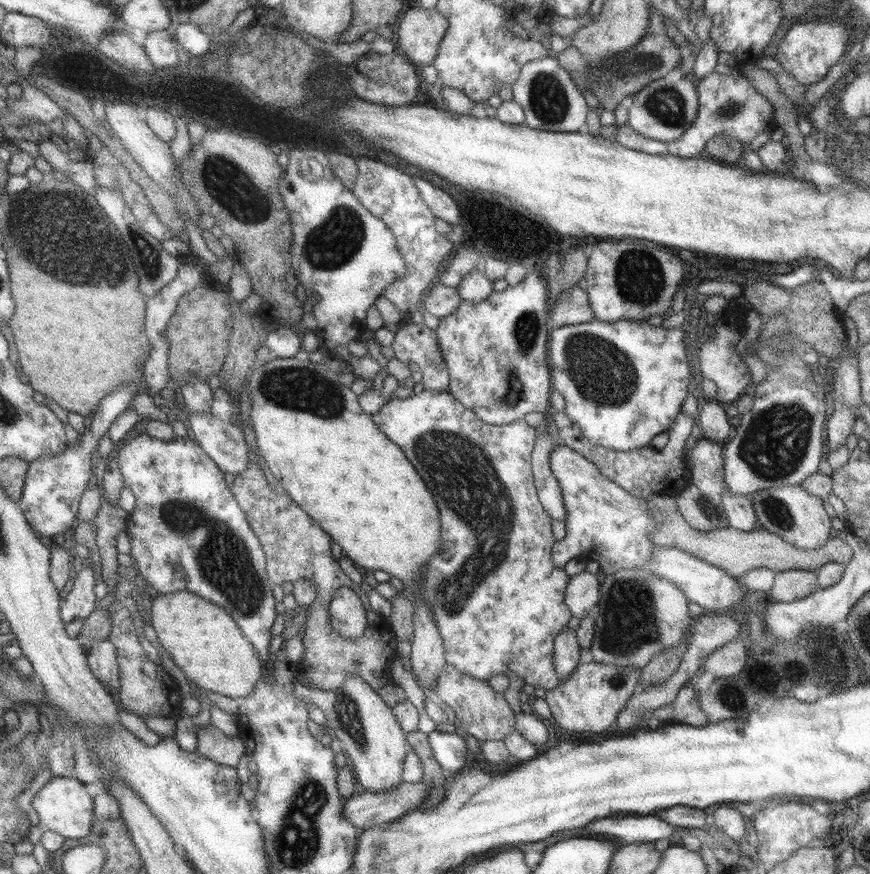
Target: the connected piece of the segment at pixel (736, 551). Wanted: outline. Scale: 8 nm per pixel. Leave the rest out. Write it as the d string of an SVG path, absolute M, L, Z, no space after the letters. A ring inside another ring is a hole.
M653 494L650 499L654 531L650 534L651 544L665 548L678 548L691 556L712 564L725 574L740 578L755 568L763 567L775 573L798 569L816 573L817 568L826 562L847 564L852 558L852 550L837 537L829 537L827 542L815 550L801 550L783 540L780 536L757 527L751 532L741 532L730 526L703 532L691 528L679 513L671 495Z

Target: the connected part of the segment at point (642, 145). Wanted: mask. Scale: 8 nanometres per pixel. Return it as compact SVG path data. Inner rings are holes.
M713 71L697 82L696 89L699 108L697 108L693 122L678 139L669 142L653 140L640 135L624 124L618 126L615 141L621 146L650 155L670 154L679 158L692 158L699 157L699 154L704 150L705 143L713 136L732 138L747 149L754 136L762 132L770 133L776 127L776 122L773 120L773 106L761 94L757 94L757 90L743 74L742 77L737 78L734 72L724 75Z

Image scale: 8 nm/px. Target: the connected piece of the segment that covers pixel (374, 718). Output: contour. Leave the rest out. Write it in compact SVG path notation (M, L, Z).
M348 676L335 691L310 690L296 682L295 696L314 704L323 711L325 726L329 727L335 739L341 742L341 750L351 760L359 786L368 792L387 792L402 781L402 768L407 751L406 732L403 732L393 716L392 710L358 676Z

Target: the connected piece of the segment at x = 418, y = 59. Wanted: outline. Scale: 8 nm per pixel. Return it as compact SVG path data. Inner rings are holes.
M406 7L395 29L401 52L418 68L431 65L447 26L434 8Z

